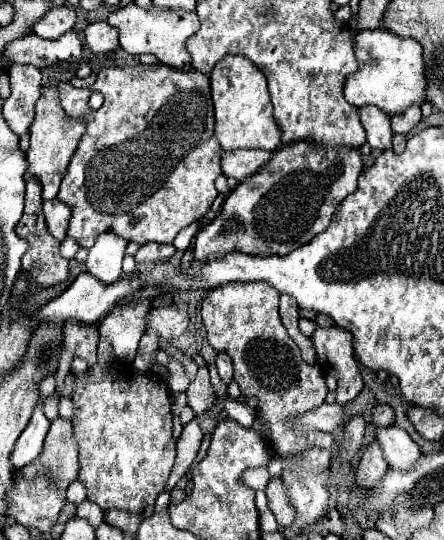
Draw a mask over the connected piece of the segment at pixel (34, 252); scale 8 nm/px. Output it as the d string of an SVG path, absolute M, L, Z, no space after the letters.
M30 178L26 182L26 204L24 204L24 214L20 218L20 222L16 224L16 232L18 236L28 240L28 250L22 258L22 270L30 276L30 280L34 284L40 284L44 288L48 286L56 286L58 282L66 280L68 276L68 260L60 256L60 242L54 240L54 236L50 236L44 216L42 216L42 196L40 196L40 184L36 178Z

